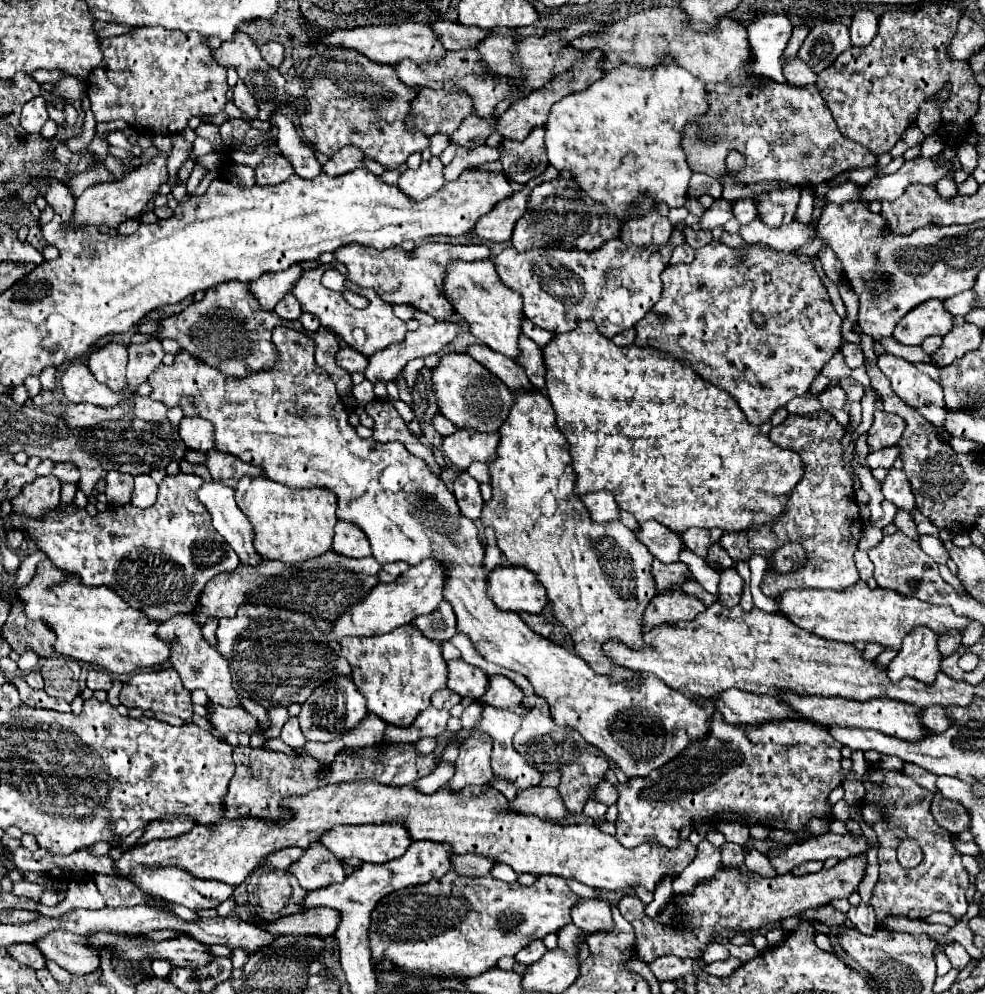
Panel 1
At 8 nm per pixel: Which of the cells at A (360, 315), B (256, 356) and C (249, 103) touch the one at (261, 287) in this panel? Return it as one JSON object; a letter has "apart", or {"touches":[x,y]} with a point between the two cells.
{"A":{"touches":[296,280]},"B":{"touches":[257,300]},"C":"apart"}

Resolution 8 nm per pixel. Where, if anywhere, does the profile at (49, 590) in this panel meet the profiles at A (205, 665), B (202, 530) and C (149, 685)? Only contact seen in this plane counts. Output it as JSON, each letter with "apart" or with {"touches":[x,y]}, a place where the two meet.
{"A":{"touches":[164,640]},"B":{"touches":[117,594]},"C":{"touches":[142,669]}}

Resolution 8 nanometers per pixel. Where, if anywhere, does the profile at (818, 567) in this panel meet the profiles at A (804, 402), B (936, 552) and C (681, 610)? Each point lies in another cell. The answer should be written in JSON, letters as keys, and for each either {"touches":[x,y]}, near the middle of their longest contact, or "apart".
{"A":{"touches":[803,415]},"B":"apart","C":"apart"}

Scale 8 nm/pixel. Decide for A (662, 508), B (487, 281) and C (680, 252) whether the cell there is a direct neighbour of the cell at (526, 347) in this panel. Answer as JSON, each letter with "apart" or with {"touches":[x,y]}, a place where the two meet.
{"A":{"touches":[544,367]},"B":{"touches":[518,346]},"C":"apart"}

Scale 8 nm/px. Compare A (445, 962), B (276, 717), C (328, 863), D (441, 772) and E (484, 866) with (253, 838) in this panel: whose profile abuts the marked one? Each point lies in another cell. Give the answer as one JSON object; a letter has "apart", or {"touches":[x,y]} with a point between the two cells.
{"A":{"touches":[553,875]},"B":"apart","C":{"touches":[309,845]},"D":{"touches":[427,793]},"E":{"touches":[476,853]}}

